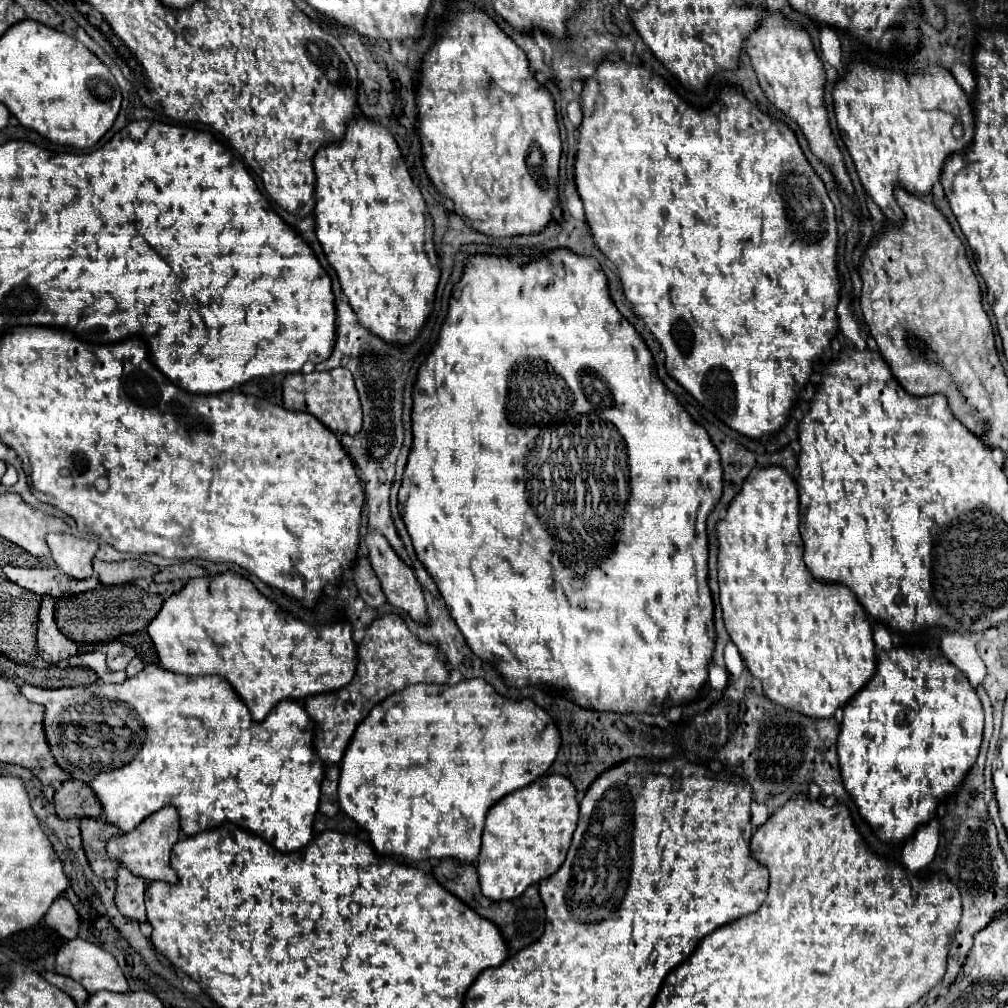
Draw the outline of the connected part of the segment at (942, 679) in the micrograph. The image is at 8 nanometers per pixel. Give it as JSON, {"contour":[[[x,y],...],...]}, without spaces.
{"contour":[[[936,638],[922,648],[906,650],[894,646],[888,652],[880,652],[874,678],[844,708],[838,736],[842,782],[858,806],[860,816],[886,844],[902,844],[922,824],[930,822],[936,816],[938,804],[956,794],[978,758],[984,728],[980,698],[968,678],[950,664],[938,648],[939,639]]]}

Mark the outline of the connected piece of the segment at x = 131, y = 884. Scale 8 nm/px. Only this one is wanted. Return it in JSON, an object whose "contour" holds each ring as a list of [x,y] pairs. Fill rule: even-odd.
{"contour":[[[124,866],[118,868],[118,888],[116,888],[116,906],[118,910],[136,922],[146,922],[146,910],[144,910],[144,890],[146,882],[142,878],[136,878],[130,870],[124,870]]]}

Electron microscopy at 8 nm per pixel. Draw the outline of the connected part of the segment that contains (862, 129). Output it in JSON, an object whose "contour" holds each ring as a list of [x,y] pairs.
{"contour":[[[854,58],[846,78],[840,80],[834,88],[834,112],[840,134],[856,164],[864,190],[880,206],[884,216],[896,226],[904,226],[904,212],[896,204],[894,190],[904,188],[908,194],[920,198],[930,196],[934,184],[940,180],[946,158],[970,146],[974,138],[974,112],[970,98],[956,84],[954,76],[940,66],[932,66],[924,74],[904,78],[900,72],[870,68],[868,64]]]}

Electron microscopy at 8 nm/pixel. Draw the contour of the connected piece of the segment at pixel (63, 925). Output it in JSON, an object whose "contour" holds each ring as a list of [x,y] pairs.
{"contour":[[[62,894],[58,896],[50,910],[46,912],[44,916],[44,922],[54,928],[58,934],[62,934],[64,938],[76,938],[76,932],[78,932],[78,914],[74,910],[74,906],[70,904],[70,900]]]}

